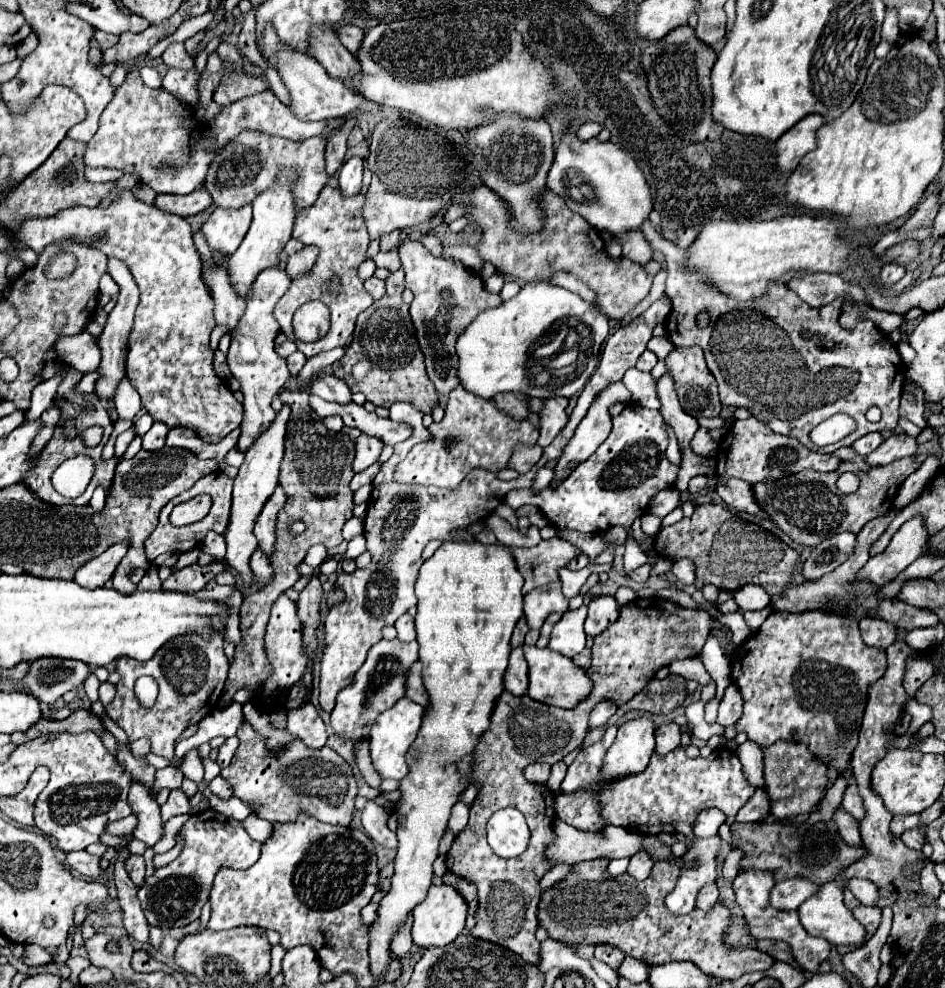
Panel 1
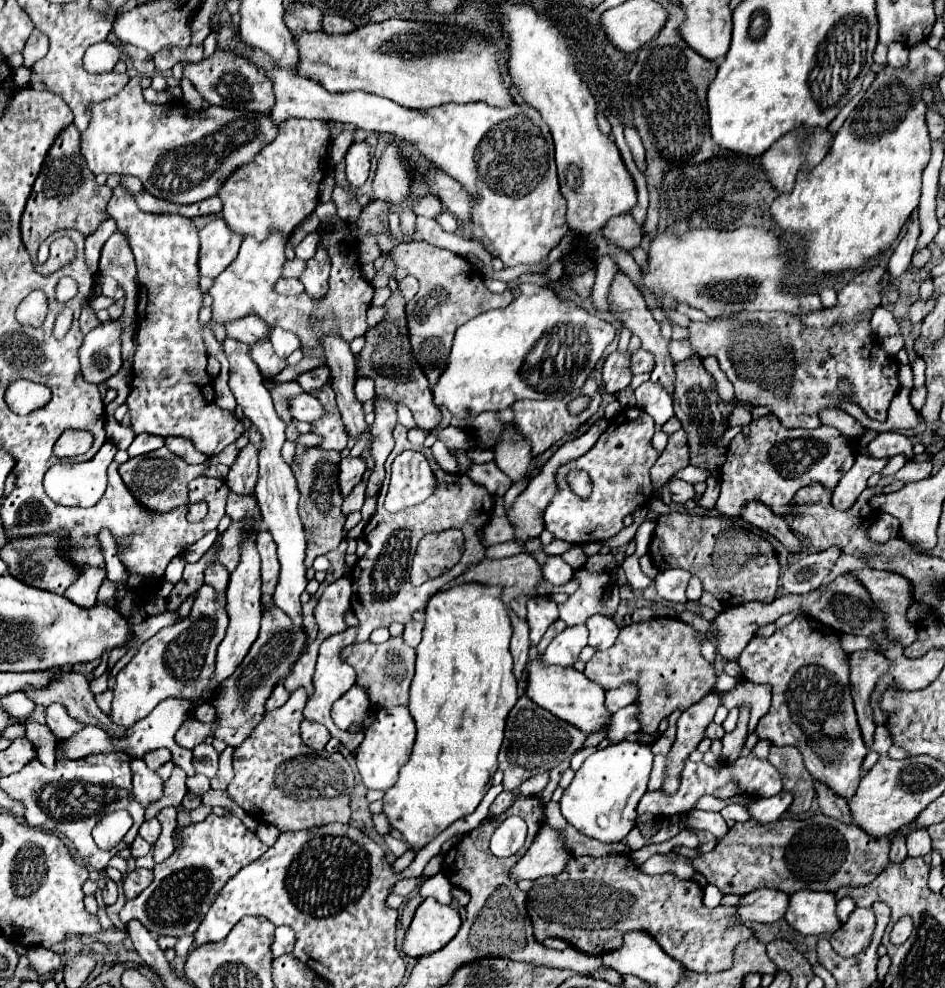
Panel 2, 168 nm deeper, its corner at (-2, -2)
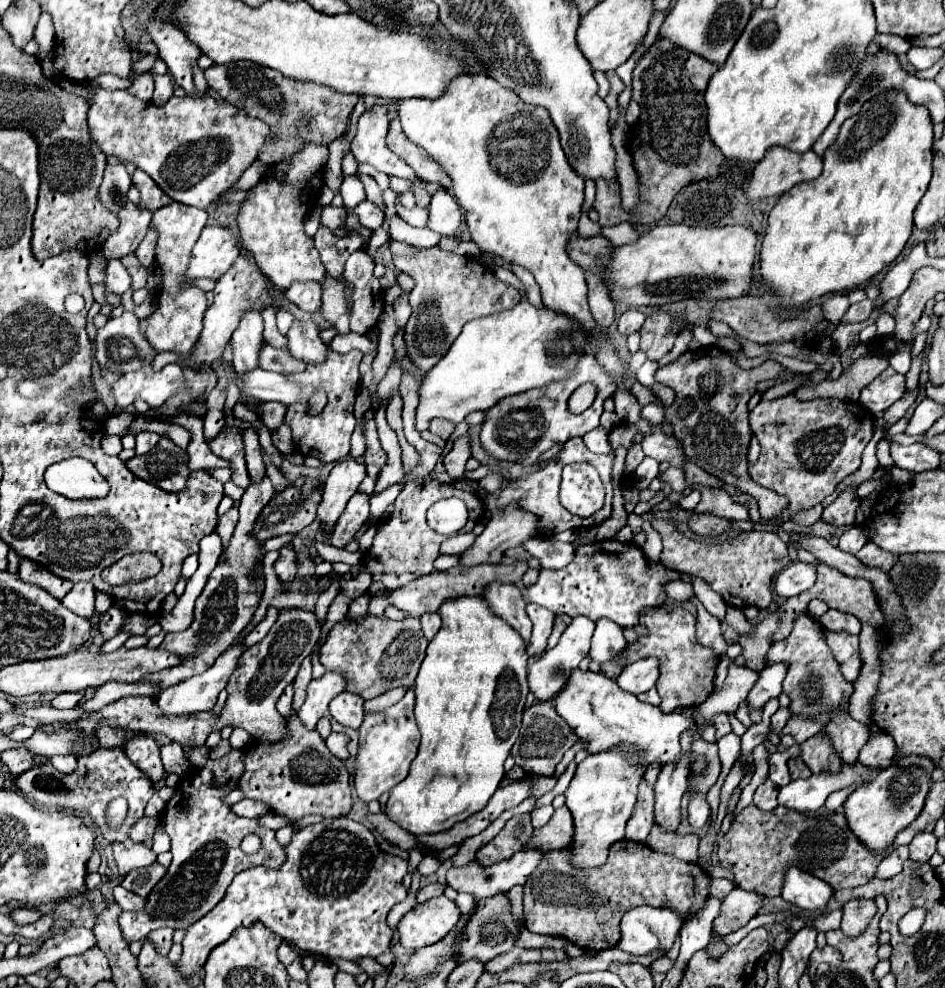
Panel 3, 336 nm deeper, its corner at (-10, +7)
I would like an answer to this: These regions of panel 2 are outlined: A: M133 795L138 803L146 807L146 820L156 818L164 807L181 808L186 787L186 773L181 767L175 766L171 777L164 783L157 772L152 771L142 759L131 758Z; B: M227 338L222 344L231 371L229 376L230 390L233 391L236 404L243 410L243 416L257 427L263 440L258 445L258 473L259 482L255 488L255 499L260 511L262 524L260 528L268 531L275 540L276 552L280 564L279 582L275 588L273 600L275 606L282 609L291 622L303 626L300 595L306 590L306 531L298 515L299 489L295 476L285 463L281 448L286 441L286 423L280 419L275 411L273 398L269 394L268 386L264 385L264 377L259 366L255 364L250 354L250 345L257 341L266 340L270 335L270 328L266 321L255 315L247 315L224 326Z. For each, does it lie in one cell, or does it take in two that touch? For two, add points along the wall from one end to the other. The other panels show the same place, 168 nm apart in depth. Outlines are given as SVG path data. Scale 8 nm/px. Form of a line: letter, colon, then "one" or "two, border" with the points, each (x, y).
A: two, border (164, 783), (160, 797), (152, 801), (146, 808)
B: two, border (227, 338), (236, 338), (249, 346)

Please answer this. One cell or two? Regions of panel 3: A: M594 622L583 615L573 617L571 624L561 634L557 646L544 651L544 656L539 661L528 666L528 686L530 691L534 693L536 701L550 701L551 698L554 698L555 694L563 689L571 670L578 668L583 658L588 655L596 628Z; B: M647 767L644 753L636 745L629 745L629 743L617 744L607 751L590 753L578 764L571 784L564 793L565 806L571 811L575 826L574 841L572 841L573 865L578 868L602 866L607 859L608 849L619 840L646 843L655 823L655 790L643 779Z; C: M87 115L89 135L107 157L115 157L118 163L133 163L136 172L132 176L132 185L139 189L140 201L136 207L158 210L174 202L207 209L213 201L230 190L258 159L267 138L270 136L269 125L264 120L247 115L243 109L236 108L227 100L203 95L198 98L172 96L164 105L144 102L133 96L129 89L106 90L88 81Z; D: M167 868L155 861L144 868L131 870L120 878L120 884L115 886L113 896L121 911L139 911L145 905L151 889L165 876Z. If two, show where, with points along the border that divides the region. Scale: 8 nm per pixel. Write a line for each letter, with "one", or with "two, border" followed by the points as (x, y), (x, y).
A: one
B: two, border (643, 781), (638, 786), (634, 809), (625, 825), (625, 838)
C: two, border (136, 169), (142, 169), (174, 200)
D: two, border (120, 885), (133, 892), (145, 899)

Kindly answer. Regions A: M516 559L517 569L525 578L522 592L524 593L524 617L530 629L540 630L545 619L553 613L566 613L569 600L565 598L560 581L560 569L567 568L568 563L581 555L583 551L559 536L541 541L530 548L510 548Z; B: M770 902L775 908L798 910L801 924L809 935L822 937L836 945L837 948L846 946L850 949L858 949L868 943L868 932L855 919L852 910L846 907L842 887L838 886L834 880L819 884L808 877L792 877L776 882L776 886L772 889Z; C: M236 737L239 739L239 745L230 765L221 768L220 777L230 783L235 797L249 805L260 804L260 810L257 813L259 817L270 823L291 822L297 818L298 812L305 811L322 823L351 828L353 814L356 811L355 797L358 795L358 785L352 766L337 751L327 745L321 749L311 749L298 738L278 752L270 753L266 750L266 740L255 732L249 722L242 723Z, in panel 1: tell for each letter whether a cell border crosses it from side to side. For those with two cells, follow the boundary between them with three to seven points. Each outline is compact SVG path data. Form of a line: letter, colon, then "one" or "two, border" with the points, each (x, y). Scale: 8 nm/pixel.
A: two, border (559, 580), (536, 586), (524, 594)
B: two, border (822, 884), (810, 897), (797, 909)
C: one

